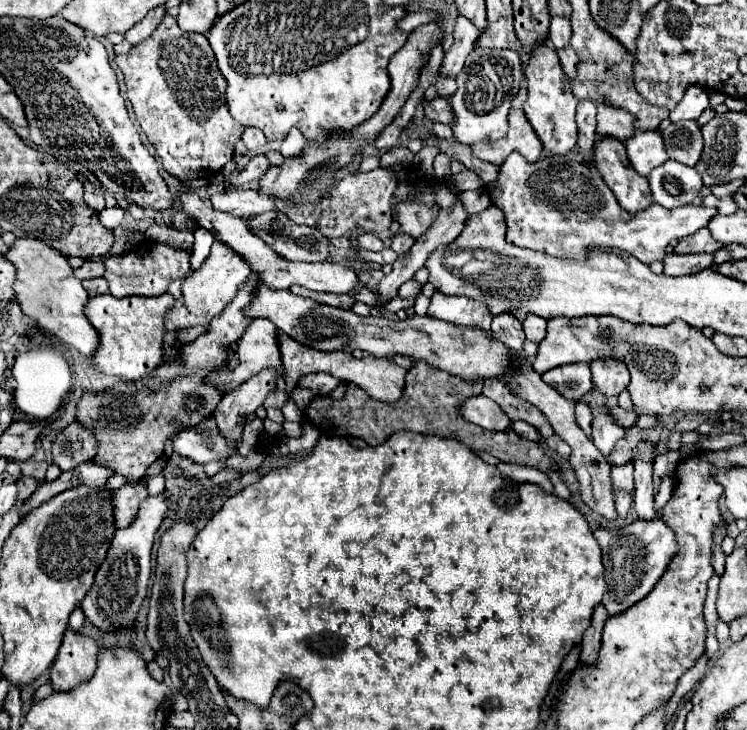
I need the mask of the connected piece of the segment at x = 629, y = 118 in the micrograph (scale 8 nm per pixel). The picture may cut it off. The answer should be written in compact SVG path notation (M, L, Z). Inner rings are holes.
M603 101L597 103L597 133L601 137L615 137L625 141L631 133L635 133L635 117L623 109L615 109Z

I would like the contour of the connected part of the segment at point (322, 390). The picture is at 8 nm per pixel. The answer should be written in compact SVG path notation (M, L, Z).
M318 372L310 373L302 377L299 382L299 387L307 387L311 389L316 395L327 395L329 391L333 391L341 381L331 377L329 373Z

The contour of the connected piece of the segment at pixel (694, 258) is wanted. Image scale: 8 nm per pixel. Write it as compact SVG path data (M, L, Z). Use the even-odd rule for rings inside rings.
M671 253L663 259L665 265L665 273L667 275L695 275L703 269L711 269L715 267L713 255L711 253L695 253L695 255L677 255Z

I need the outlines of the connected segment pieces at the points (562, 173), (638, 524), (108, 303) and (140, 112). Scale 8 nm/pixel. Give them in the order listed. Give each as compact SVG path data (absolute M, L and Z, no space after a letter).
M511 153L501 165L499 179L487 189L493 193L493 205L505 213L507 241L511 245L571 259L583 259L585 249L589 247L607 247L627 251L649 265L655 259L665 257L665 247L671 239L697 233L717 215L717 209L703 205L663 209L657 203L637 215L627 213L595 167L587 167L567 157L545 155L537 163L527 163L519 153Z
M661 515L655 517L655 521L635 521L619 529L603 527L603 529L593 531L593 535L599 541L601 551L603 551L605 581L607 581L607 593L603 597L603 607L607 609L609 617L623 613L625 609L641 601L653 589L653 585L665 573L673 555L677 553L675 533L667 529Z
M163 293L159 297L123 297L99 295L87 301L85 317L99 335L99 345L89 357L91 365L103 375L115 375L127 381L137 381L159 367L163 359L163 317L173 305L173 297Z
M165 15L163 23L155 29L151 37L135 45L131 53L117 55L117 65L125 75L127 99L131 101L137 121L147 139L155 145L165 171L179 177L181 181L209 179L219 173L227 161L233 159L233 147L239 139L239 121L235 121L229 113L225 99L227 81L217 67L215 53L205 35L185 33L179 29L175 17Z

